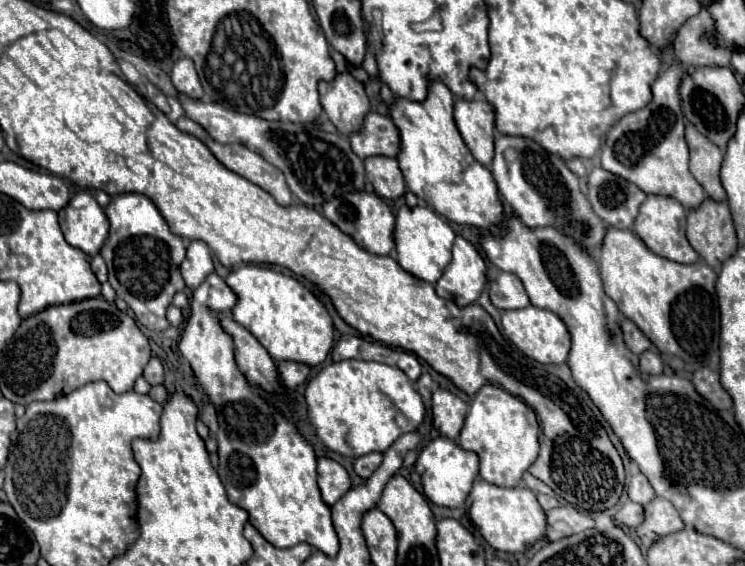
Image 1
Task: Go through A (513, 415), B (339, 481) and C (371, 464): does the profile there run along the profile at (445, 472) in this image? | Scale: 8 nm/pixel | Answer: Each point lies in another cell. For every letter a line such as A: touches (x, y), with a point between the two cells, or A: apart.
A: touches (471, 452)
B: apart
C: apart

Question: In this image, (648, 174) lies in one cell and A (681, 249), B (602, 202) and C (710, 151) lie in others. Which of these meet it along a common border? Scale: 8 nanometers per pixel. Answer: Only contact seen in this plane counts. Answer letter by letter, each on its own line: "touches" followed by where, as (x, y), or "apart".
A: touches (671, 198)
B: touches (622, 178)
C: touches (688, 163)

